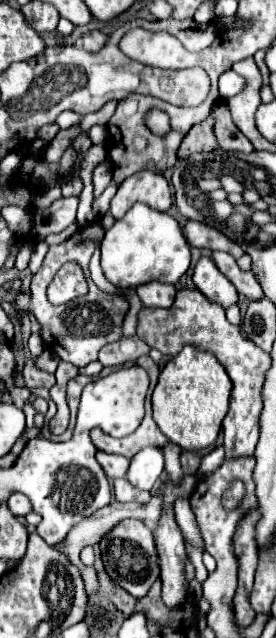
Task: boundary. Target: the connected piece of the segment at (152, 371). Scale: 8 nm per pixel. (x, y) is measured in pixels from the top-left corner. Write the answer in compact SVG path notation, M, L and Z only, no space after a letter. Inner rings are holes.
M140 356L138 360L136 360L136 364L138 366L142 366L148 374L150 374L150 388L148 388L148 400L150 400L150 394L152 394L152 390L154 390L154 386L156 386L156 382L158 382L158 374L160 374L160 368L158 368L158 364L150 358L150 356Z

